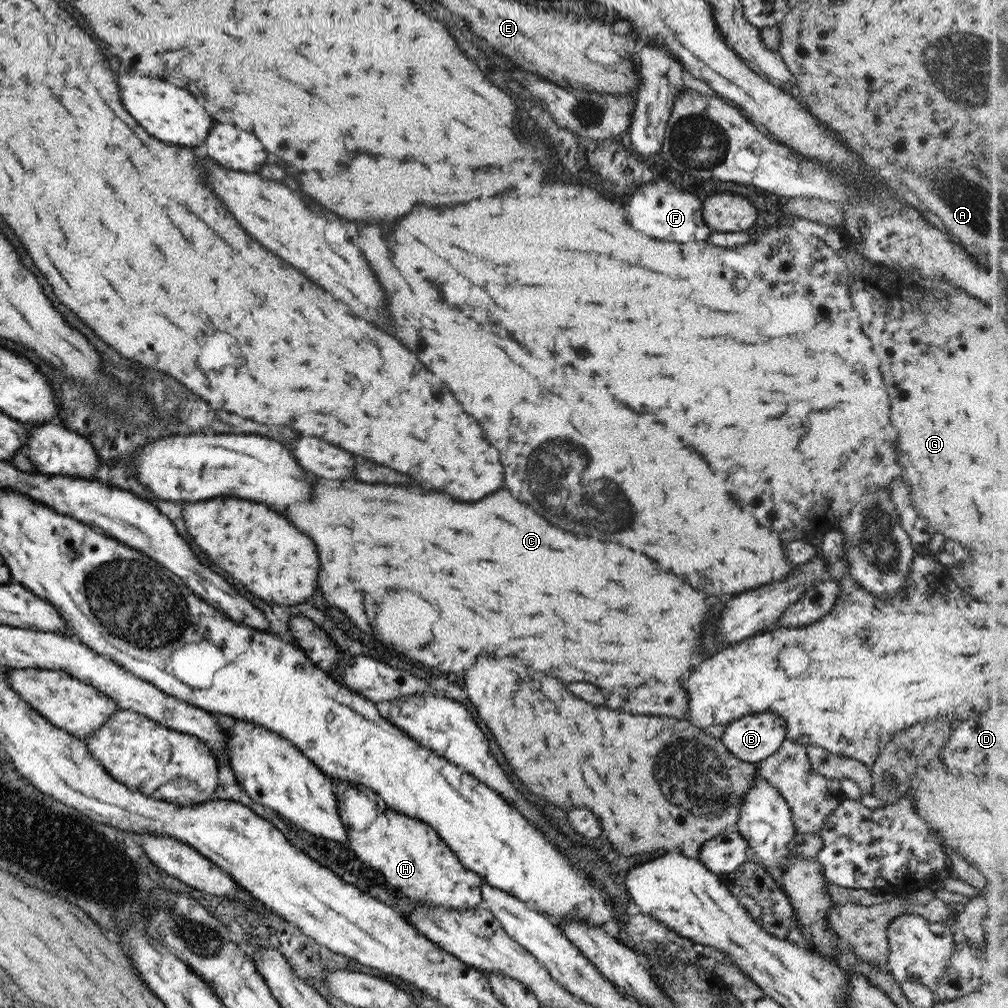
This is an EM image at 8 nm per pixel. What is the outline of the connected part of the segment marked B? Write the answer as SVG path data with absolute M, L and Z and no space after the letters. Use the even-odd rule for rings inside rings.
M749 714L725 725L721 743L731 756L746 763L759 763L786 740L785 722L771 714Z

